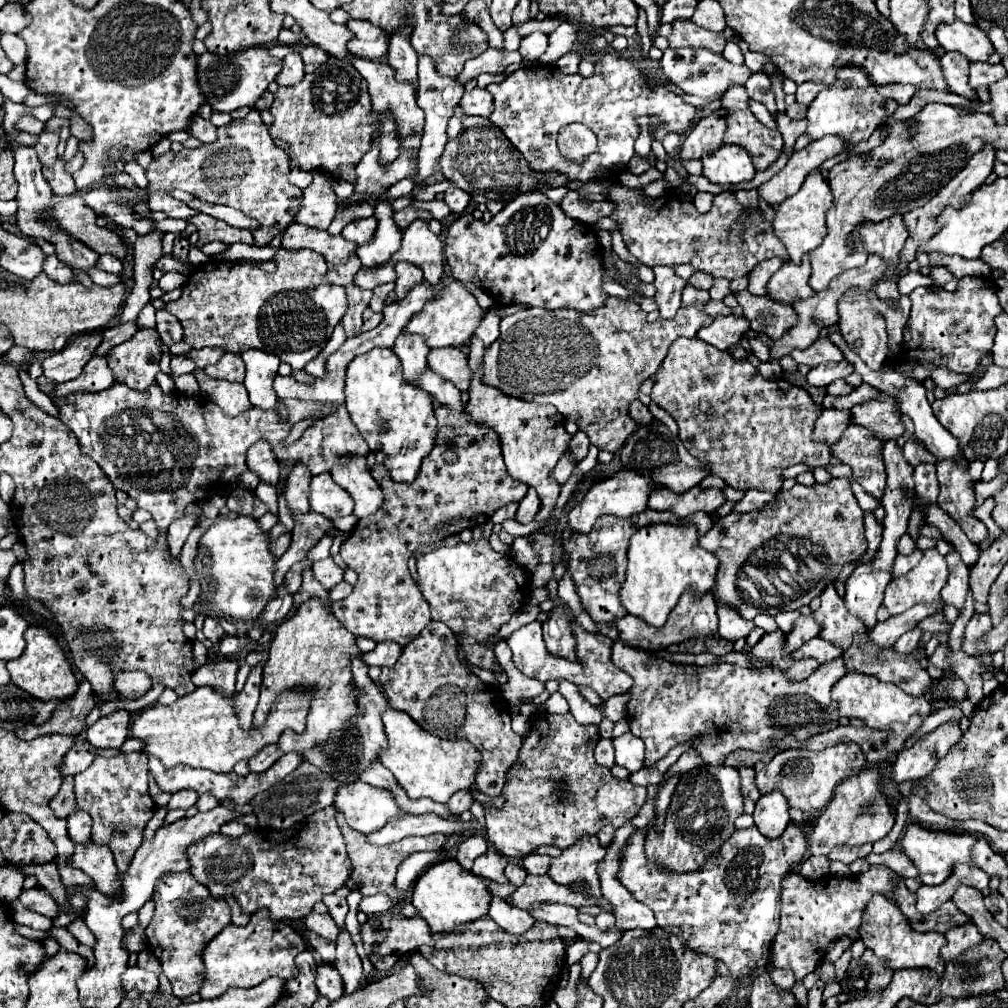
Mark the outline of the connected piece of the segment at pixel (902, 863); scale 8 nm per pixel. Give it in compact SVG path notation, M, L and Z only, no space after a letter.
M898 848L888 850L888 852L884 852L884 854L868 854L866 860L868 860L870 864L884 864L884 866L892 868L894 872L898 872L900 876L904 876L904 878L920 880L916 866L914 866L914 864L910 862L910 858L908 858L902 850L898 850Z

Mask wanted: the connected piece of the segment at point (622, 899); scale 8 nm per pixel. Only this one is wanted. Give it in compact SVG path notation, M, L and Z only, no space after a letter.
M624 824L622 828L616 830L614 844L608 848L608 854L602 860L600 868L600 890L602 896L612 904L612 914L616 916L616 924L622 930L632 930L632 928L644 928L644 930L654 930L656 918L654 912L642 902L638 902L630 890L626 890L620 880L616 878L618 872L618 860L614 860L614 852L622 844L626 844L626 836L630 836L630 830L634 830L632 824Z

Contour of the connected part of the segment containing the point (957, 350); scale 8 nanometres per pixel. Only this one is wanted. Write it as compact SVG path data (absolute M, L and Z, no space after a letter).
M976 276L962 278L954 292L946 292L940 288L916 288L910 294L912 312L906 328L903 329L898 355L902 358L896 358L899 366L894 362L888 364L898 370L904 362L916 362L916 368L910 374L916 380L928 378L932 366L948 366L954 372L972 372L980 364L980 360L990 354L996 334L994 318L1002 312L998 296L992 288L992 282L988 284L986 280Z

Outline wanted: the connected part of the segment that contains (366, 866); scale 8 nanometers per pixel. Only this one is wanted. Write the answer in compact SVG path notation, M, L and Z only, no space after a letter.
M336 812L336 822L338 822L338 828L342 830L348 858L352 860L350 878L352 878L356 884L360 884L360 894L362 894L362 896L388 894L388 896L392 898L392 904L394 904L394 906L402 904L402 900L404 900L404 892L400 892L400 890L396 888L396 884L394 884L398 864L400 864L404 858L408 858L410 854L414 854L414 852L440 850L442 844L446 842L446 836L442 836L442 834L430 834L430 836L408 836L408 838L404 838L404 840L392 842L392 844L386 844L386 846L376 846L376 844L368 842L368 838L366 838L362 832L356 832L354 828L350 828L342 812Z

